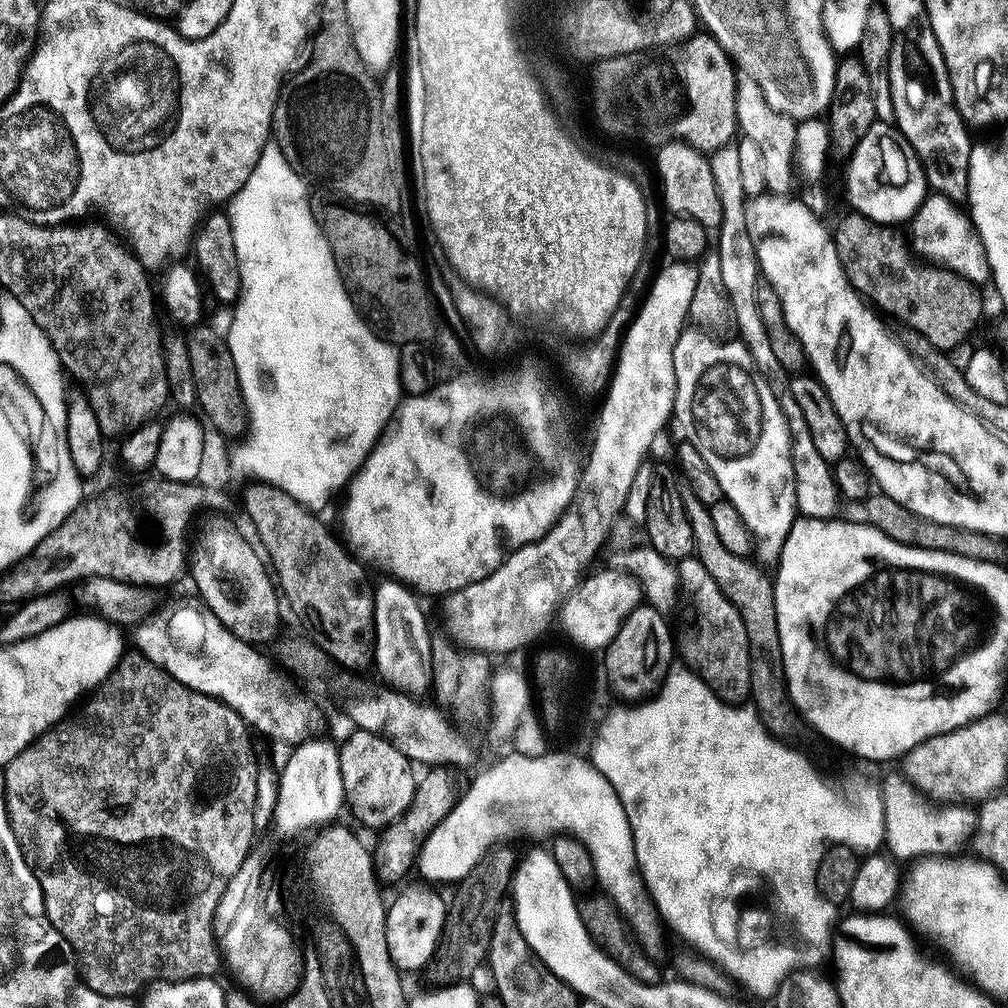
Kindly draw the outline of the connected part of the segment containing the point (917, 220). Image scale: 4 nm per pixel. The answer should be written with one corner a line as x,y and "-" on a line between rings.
932,195
925,199
910,221
910,227
912,227
911,247
925,261
950,268
960,276
965,276
974,285
984,286
984,283
989,283
992,280
992,267
984,249
984,243
981,242
980,235
972,226
969,213
963,207
960,209
959,203
948,195

